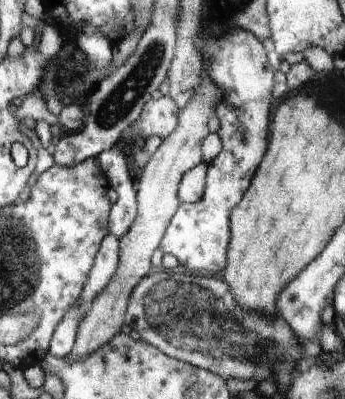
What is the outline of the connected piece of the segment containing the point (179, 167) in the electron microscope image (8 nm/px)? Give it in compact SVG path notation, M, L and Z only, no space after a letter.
M204 70L202 85L194 94L194 97L187 103L184 109L180 109L179 124L176 126L175 132L171 133L168 137L162 140L161 145L155 153L151 155L151 159L145 164L142 169L141 176L137 178L137 198L140 202L139 216L131 223L129 230L120 238L120 266L116 276L112 279L109 286L106 287L103 293L96 298L96 302L92 305L89 313L86 313L84 319L78 324L78 331L76 334L76 341L74 342L72 351L69 356L71 358L77 355L91 354L94 350L107 344L117 335L123 326L123 318L126 318L127 304L131 292L134 292L137 285L141 280L147 277L147 272L151 270L151 254L155 252L155 248L159 248L159 242L164 238L169 226L169 220L176 214L176 210L180 208L179 186L180 181L183 180L185 173L195 169L197 165L203 162L203 151L201 147L204 144L204 138L208 136L209 129L207 123L209 119L207 114L210 110L215 109L218 91L216 85L206 74Z

